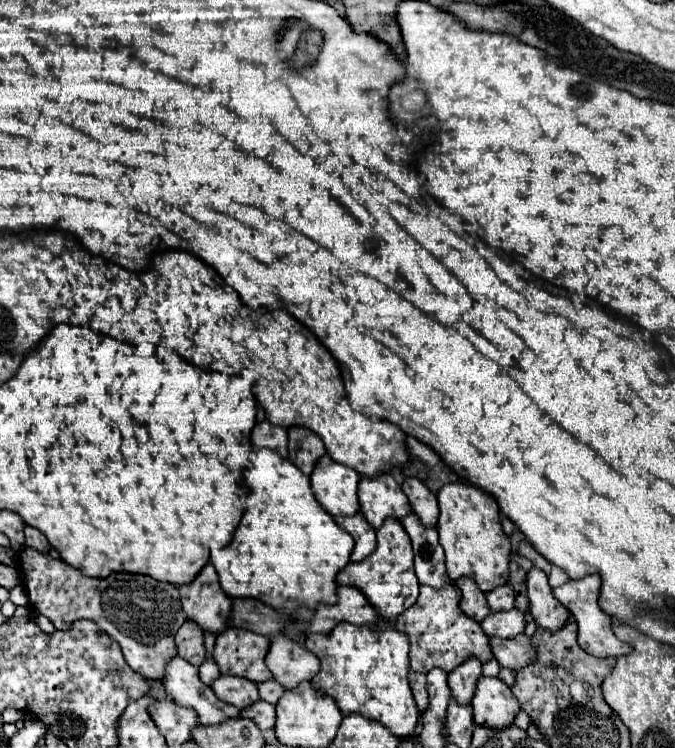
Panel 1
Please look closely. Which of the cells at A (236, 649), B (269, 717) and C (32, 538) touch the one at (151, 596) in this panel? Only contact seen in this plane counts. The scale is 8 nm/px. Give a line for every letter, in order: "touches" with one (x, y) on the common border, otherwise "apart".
A: apart
B: apart
C: touches (36, 549)

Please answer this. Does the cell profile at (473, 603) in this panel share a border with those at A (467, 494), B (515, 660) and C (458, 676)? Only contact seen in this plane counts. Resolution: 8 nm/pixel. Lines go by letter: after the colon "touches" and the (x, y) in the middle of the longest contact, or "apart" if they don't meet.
A: touches (473, 580)
B: apart
C: apart

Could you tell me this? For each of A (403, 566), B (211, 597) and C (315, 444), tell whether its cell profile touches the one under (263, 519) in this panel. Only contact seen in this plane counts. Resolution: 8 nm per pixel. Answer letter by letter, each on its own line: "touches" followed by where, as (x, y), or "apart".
A: touches (338, 572)
B: touches (219, 582)
C: touches (298, 467)

